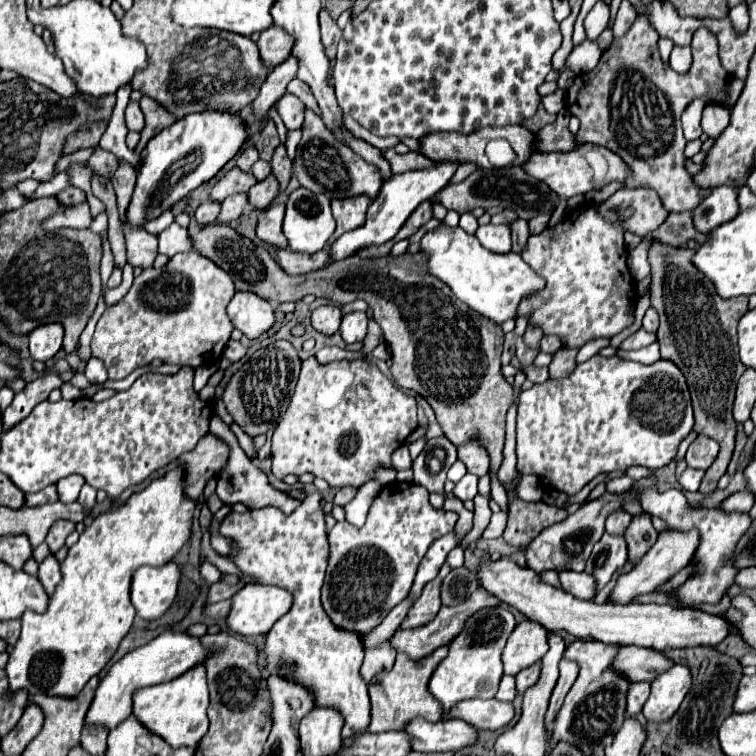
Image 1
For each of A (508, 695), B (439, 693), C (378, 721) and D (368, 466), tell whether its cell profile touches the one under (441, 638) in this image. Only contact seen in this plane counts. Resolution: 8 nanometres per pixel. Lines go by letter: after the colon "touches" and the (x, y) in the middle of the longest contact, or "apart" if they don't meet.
A: apart
B: touches (471, 618)
C: touches (424, 657)
D: apart

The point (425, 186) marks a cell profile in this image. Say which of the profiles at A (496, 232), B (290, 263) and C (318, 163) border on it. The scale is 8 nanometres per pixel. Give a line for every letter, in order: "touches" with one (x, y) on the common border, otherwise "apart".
A: apart
B: touches (330, 253)
C: touches (379, 191)

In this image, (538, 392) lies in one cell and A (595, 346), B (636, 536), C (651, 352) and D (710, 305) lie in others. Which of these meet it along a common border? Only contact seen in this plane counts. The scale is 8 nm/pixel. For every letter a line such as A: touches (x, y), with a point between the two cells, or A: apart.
A: touches (588, 359)
B: apart
C: touches (638, 361)
D: touches (687, 387)

